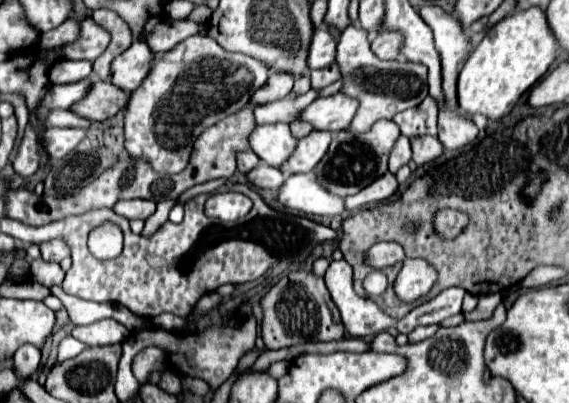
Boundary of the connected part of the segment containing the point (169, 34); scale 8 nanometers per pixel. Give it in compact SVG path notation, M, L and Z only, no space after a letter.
M164 21L160 25L156 25L152 29L152 33L148 33L146 43L152 47L152 51L170 51L172 47L176 47L178 43L182 43L184 39L188 39L190 35L194 35L194 31L198 31L198 23L190 23L190 21Z

